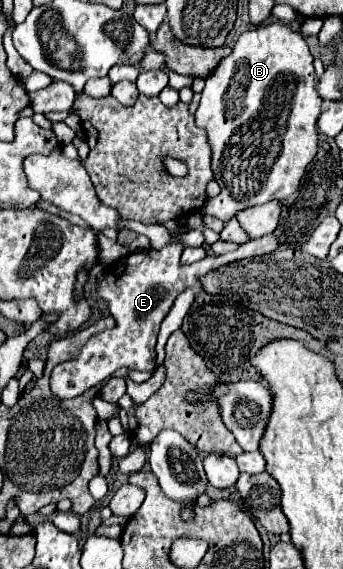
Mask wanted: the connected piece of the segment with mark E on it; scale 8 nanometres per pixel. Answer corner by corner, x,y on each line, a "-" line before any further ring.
273,234
249,240
241,244
237,250
223,254
223,256
207,256
191,266
179,264
179,256
183,252
181,244
167,244
161,250
149,248
137,254
131,254
111,266
107,266
107,276
103,284
99,284
99,296
107,302
107,308
111,316
115,318
117,326
113,330
105,330
101,334
95,334
81,350
79,358
75,362
63,362
59,364
51,374
51,392
61,399
72,399
82,394
91,386
101,384
107,380
117,368
129,368
129,370
141,370
151,372
155,370
155,344
157,344
157,332
159,324
169,312
173,300
187,288
197,286
199,280
217,270
219,266
269,254
277,248
277,240

